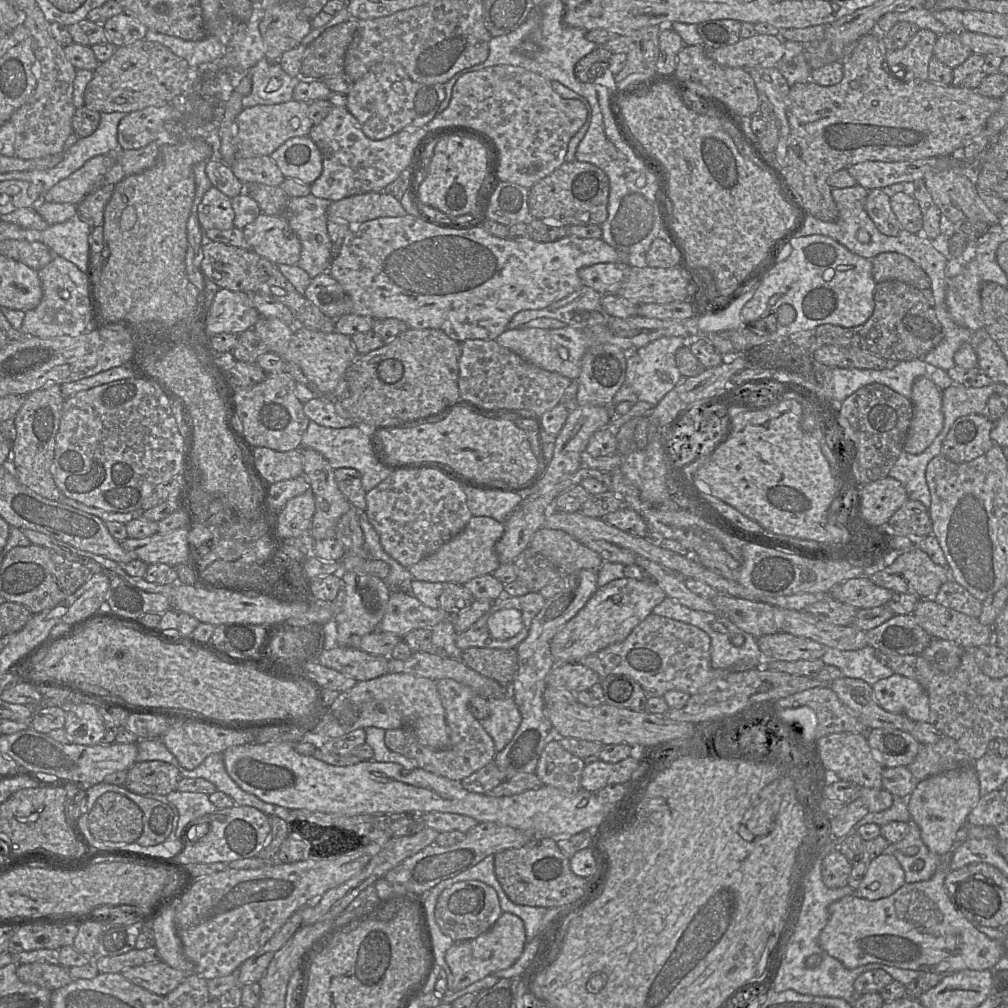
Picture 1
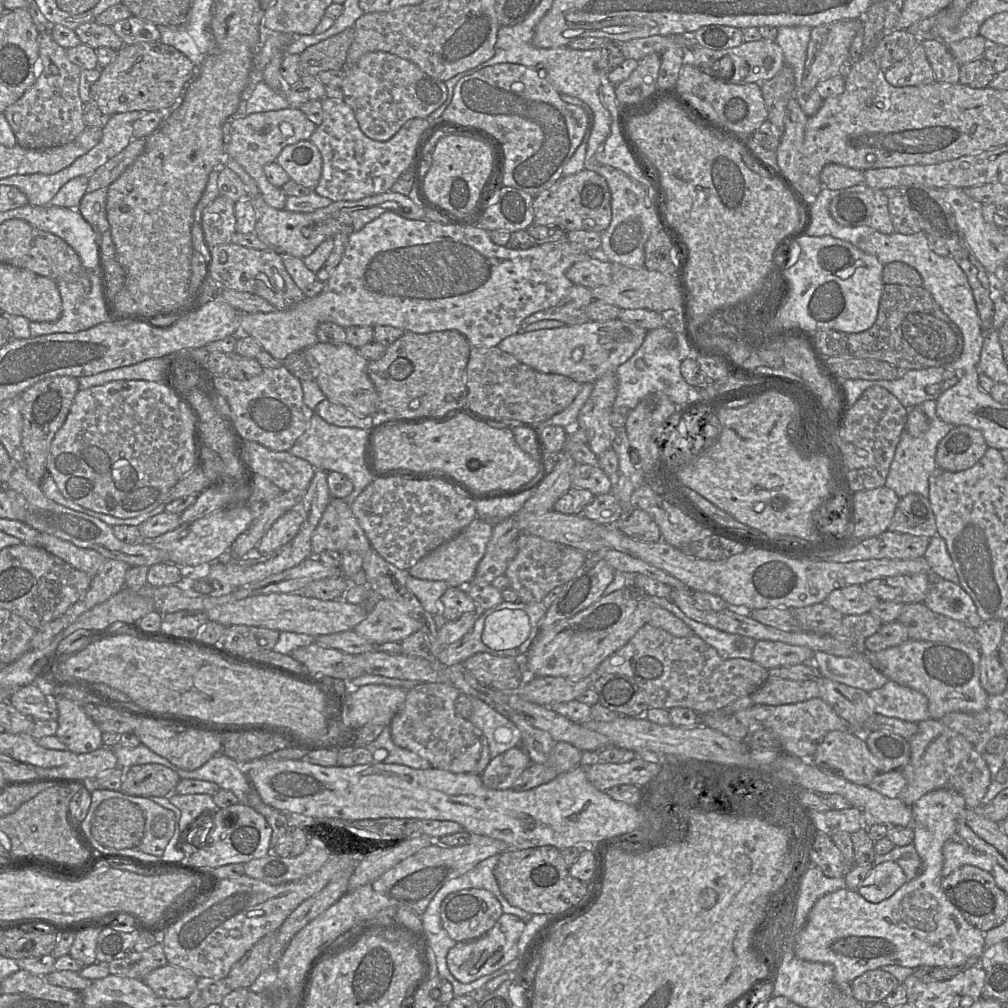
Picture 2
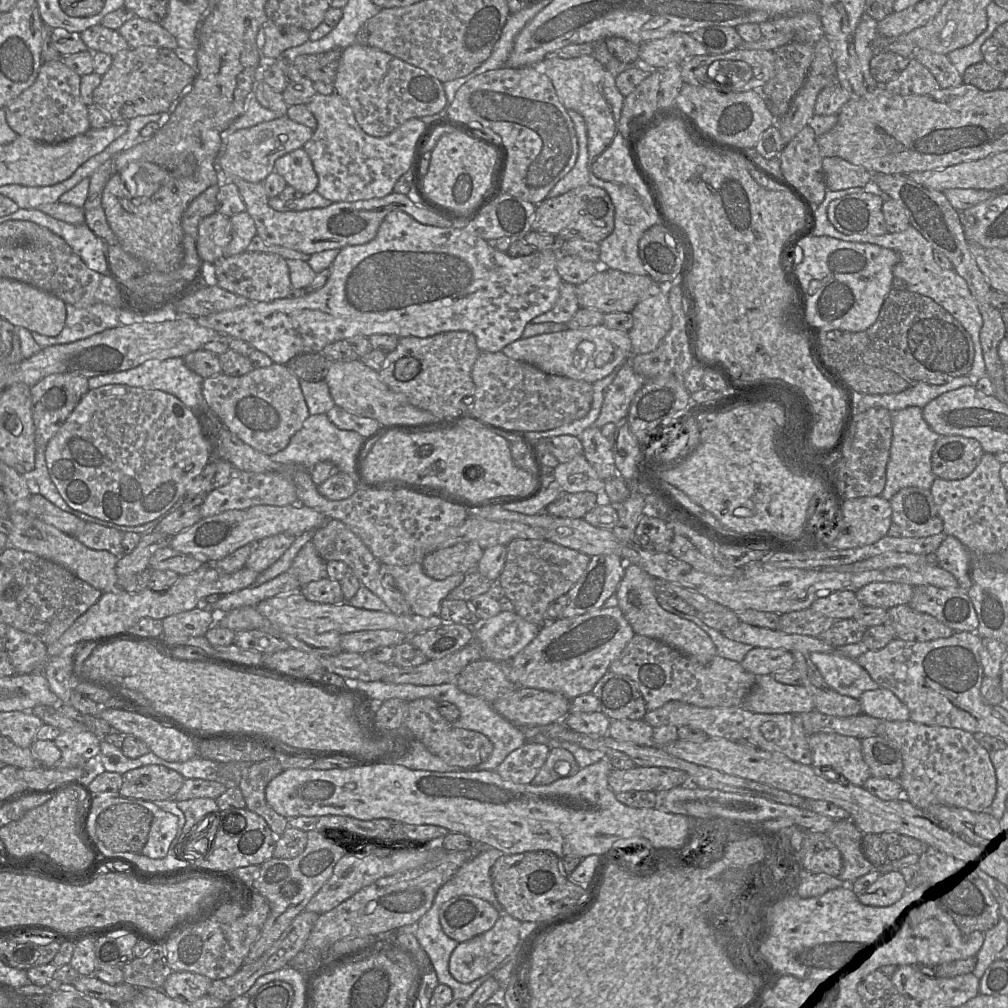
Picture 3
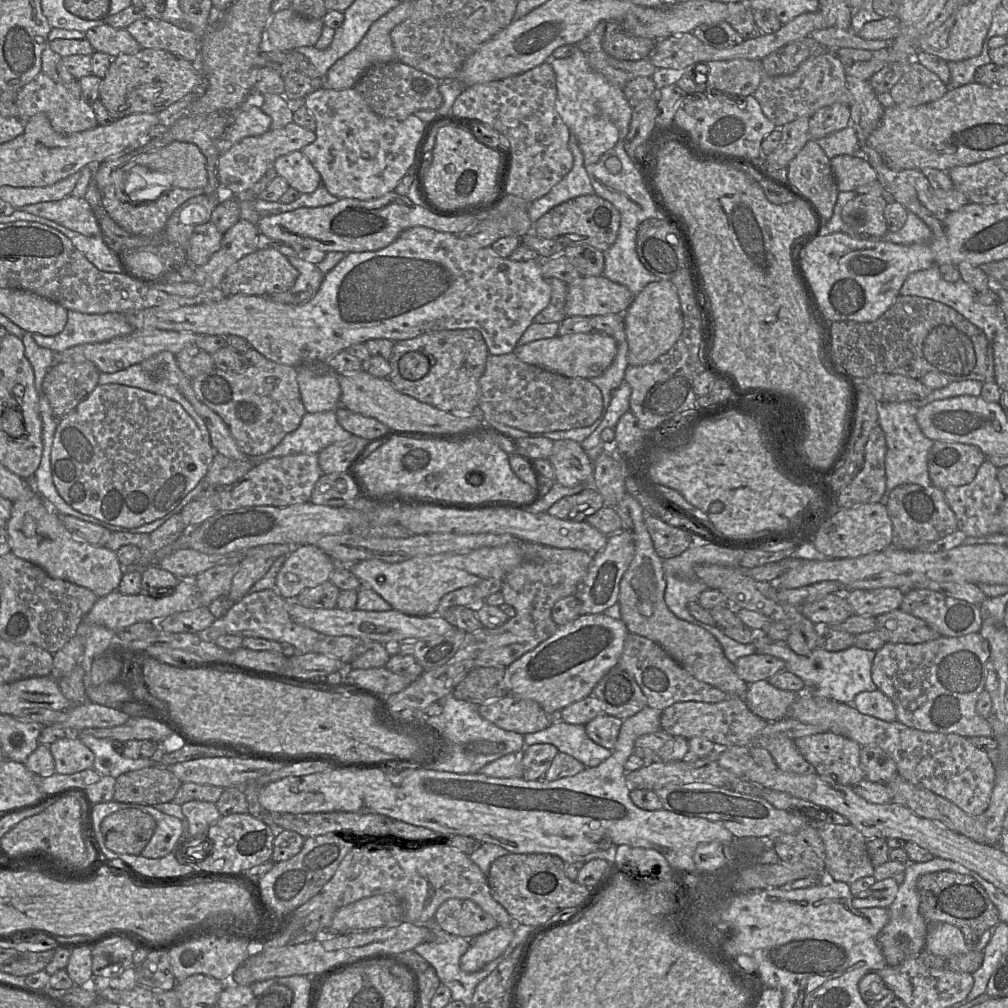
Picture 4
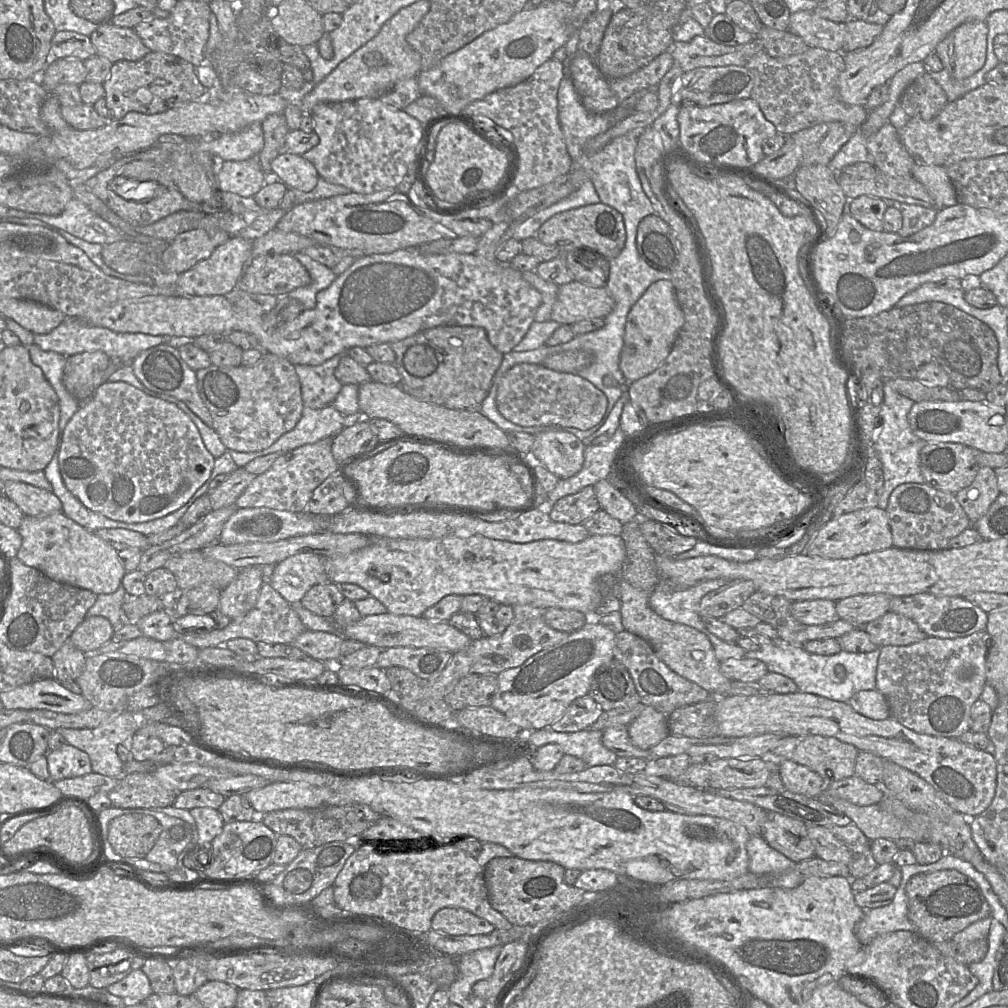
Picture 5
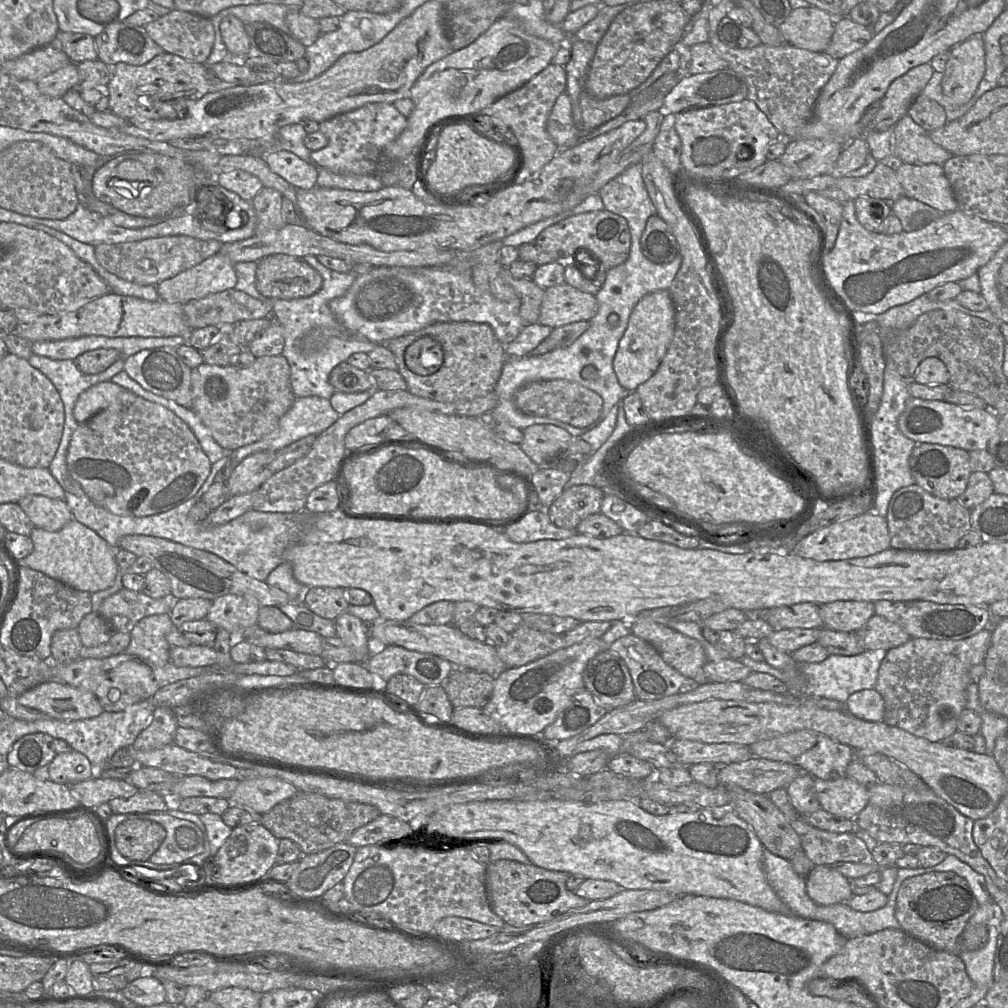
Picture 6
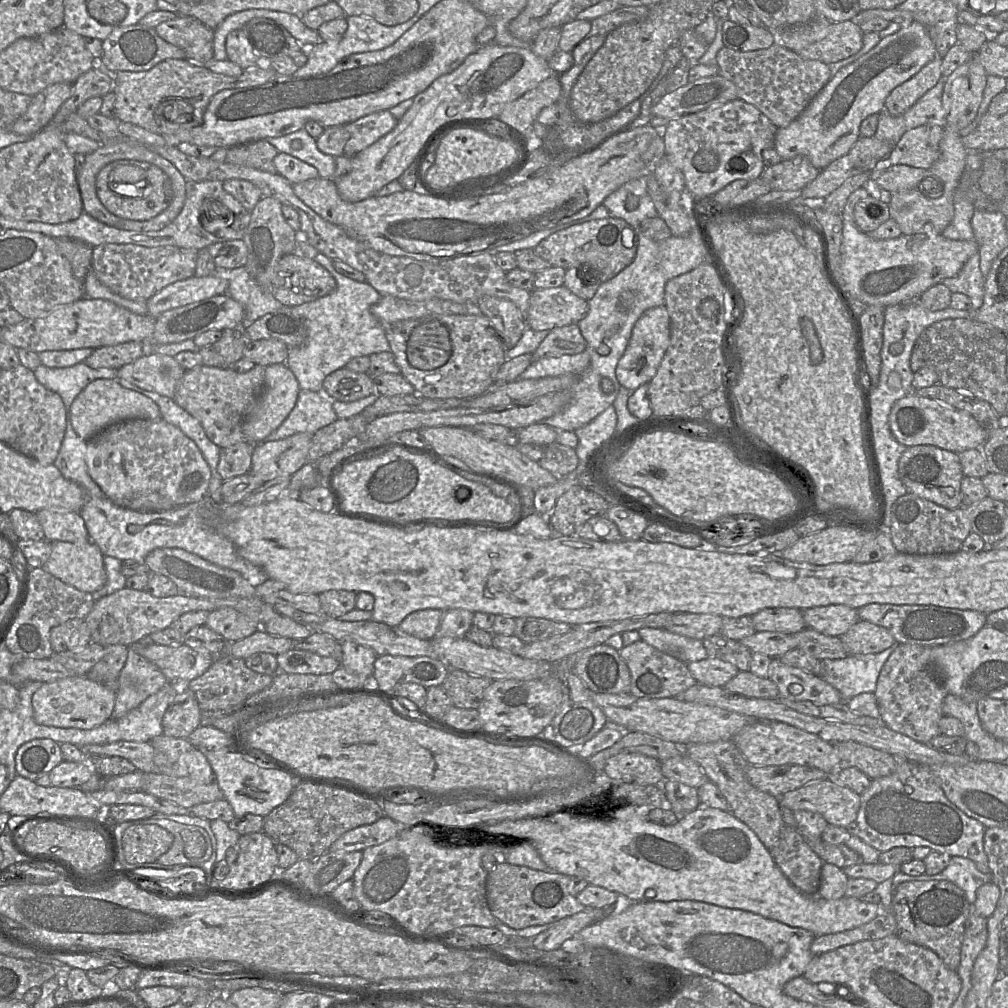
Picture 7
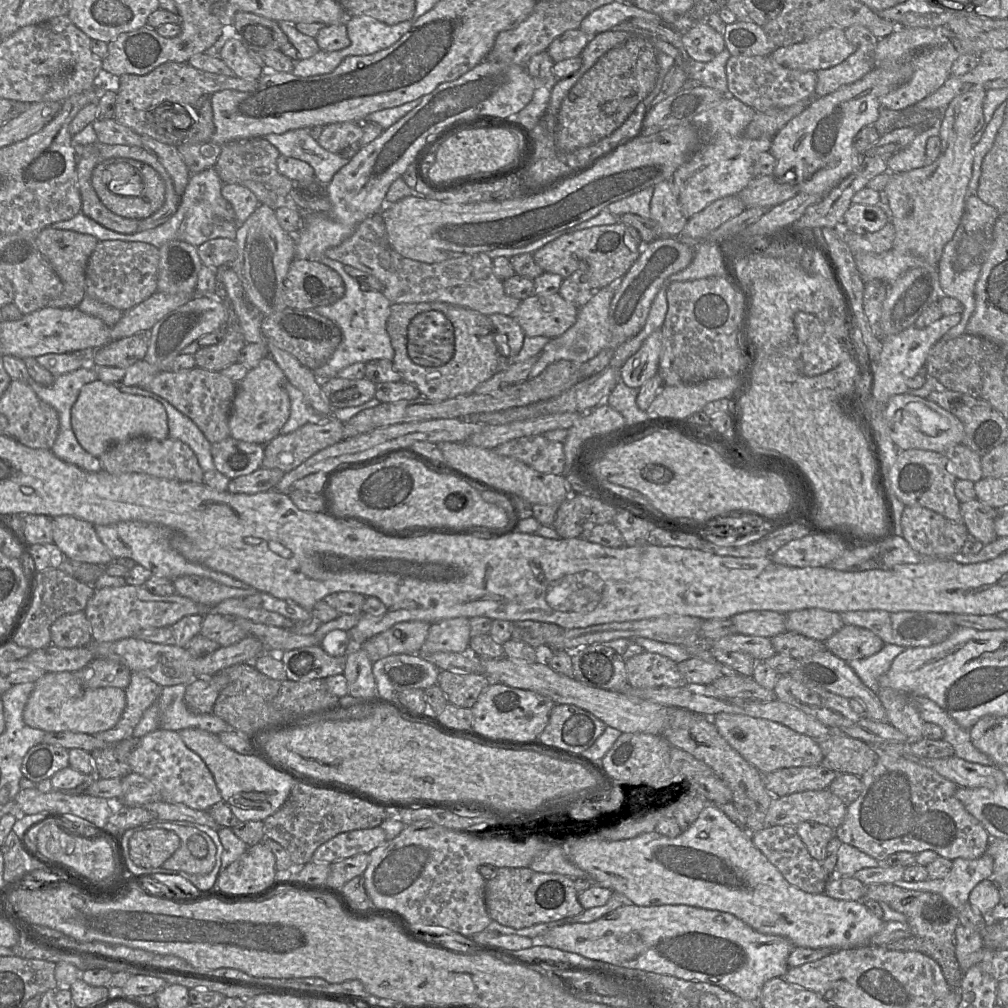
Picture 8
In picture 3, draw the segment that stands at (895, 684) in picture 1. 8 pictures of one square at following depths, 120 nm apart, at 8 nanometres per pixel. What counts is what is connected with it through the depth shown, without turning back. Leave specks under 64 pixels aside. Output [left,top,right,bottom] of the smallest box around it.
[858,688,910,721]

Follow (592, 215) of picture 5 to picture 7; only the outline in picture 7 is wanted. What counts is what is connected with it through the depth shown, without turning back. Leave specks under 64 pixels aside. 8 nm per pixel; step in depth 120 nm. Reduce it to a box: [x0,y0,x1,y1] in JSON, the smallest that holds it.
[533,216,638,285]

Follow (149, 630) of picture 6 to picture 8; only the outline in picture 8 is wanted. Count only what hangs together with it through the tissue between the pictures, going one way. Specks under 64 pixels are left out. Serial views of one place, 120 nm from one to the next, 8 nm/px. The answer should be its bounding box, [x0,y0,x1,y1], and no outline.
[94,672,162,744]

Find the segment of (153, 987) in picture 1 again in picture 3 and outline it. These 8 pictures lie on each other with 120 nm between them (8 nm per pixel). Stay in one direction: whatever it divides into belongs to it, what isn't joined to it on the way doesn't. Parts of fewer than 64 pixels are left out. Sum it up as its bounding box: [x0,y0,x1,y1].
[162,972,212,1002]

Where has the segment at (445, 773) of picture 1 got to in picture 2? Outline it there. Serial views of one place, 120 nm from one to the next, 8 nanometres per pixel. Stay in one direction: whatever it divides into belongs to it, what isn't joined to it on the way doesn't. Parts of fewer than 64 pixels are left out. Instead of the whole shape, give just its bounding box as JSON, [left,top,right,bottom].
[390,683,491,775]

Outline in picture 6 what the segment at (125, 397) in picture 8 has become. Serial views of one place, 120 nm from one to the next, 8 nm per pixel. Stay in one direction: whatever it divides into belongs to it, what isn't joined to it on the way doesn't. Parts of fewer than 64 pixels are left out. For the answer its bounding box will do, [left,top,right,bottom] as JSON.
[73,381,126,424]

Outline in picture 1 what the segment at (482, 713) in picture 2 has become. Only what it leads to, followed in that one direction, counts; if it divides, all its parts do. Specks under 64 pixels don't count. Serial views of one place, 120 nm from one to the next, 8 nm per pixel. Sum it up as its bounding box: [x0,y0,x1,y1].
[480,695,522,752]

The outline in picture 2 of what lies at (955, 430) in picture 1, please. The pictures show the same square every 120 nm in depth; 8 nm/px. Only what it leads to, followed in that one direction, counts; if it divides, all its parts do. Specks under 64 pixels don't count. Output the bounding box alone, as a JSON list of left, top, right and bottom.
[936,425,988,472]

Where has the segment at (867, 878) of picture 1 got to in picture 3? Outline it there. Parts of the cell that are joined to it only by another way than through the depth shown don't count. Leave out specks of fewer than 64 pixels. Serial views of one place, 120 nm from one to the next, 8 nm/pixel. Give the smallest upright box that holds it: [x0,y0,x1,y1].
[857,871,906,906]

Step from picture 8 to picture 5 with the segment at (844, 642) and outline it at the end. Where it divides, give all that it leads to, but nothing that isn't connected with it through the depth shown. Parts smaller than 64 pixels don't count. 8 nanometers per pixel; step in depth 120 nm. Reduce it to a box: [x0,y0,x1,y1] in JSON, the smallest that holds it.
[862,611,928,647]

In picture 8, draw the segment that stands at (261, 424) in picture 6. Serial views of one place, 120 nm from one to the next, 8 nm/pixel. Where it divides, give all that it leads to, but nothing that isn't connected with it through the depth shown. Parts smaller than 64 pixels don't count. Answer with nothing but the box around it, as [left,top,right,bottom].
[141,367,238,444]

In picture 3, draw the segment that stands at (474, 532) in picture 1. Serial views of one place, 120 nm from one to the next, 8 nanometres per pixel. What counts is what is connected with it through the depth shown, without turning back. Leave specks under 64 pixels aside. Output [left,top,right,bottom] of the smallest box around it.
[421,541,483,580]

